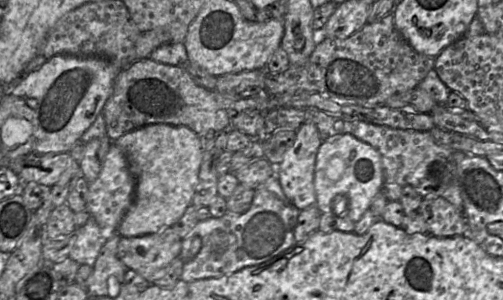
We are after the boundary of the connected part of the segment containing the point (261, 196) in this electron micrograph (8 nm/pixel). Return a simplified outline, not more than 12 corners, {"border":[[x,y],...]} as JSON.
{"border":[[277,175],[243,214],[198,221],[181,280],[221,278],[292,248],[300,210]]}

